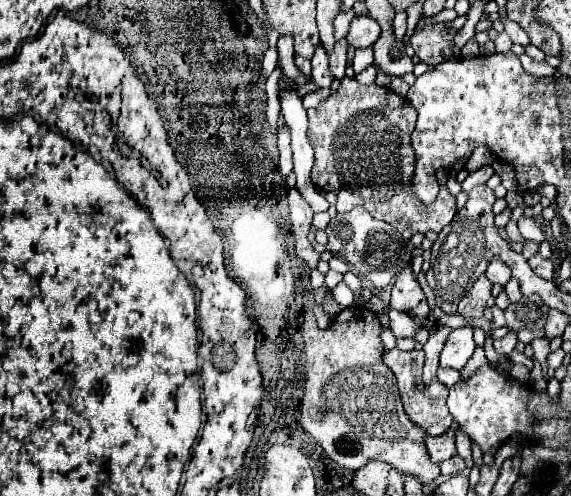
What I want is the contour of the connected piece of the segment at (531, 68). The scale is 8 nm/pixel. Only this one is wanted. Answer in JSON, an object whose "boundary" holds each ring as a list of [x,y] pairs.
{"boundary":[[[521,54],[519,60],[521,60],[523,68],[525,68],[529,74],[533,74],[533,76],[553,76],[553,74],[555,74],[555,68],[553,68],[553,66],[549,66],[547,62],[537,62],[537,60],[529,58],[527,54]]]}

